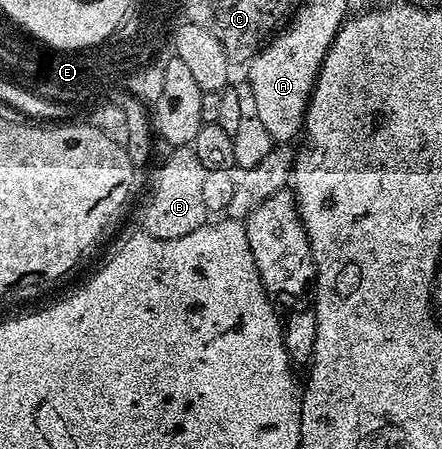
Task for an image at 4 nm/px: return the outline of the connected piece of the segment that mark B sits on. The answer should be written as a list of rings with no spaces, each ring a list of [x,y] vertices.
[[[193,145],[175,146],[165,163],[157,167],[154,187],[146,202],[146,215],[142,218],[141,229],[160,240],[176,240],[196,232],[196,228],[206,225],[208,212],[204,208],[203,185],[206,175],[204,164],[196,157]]]

